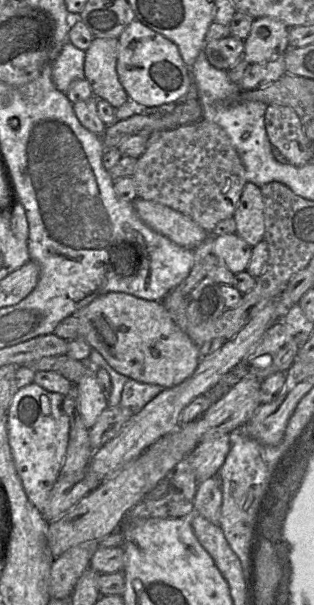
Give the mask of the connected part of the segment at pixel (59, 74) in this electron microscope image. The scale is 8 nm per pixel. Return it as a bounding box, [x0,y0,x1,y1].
[52,42,85,94]

